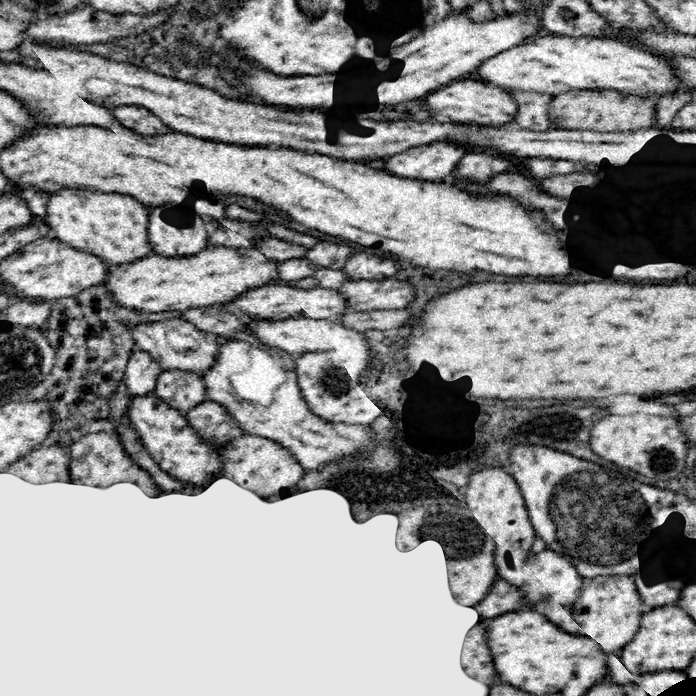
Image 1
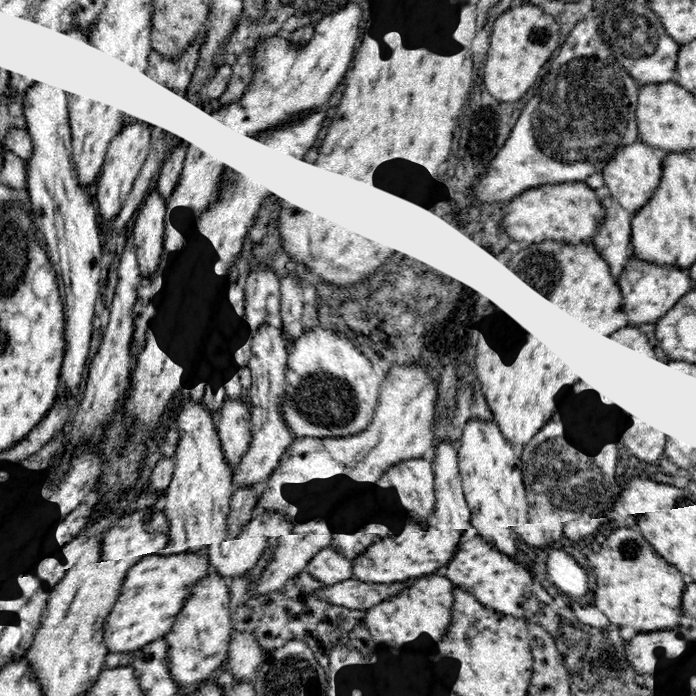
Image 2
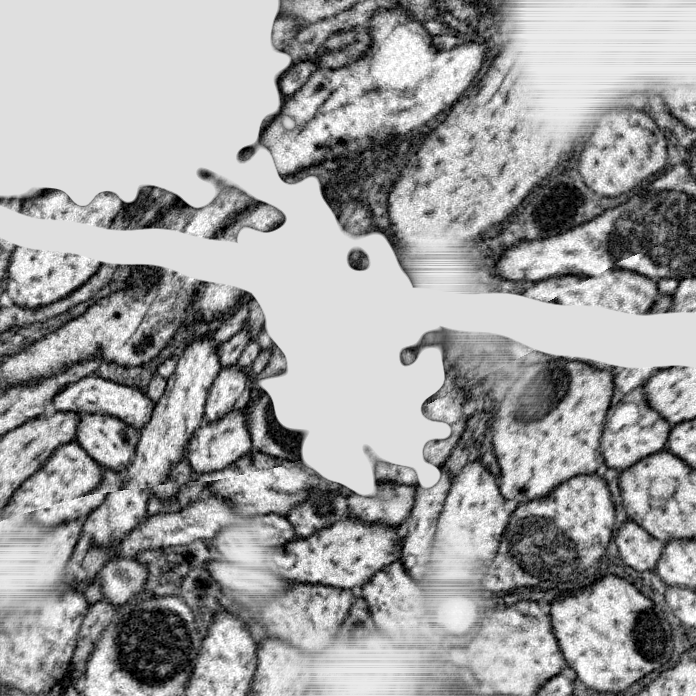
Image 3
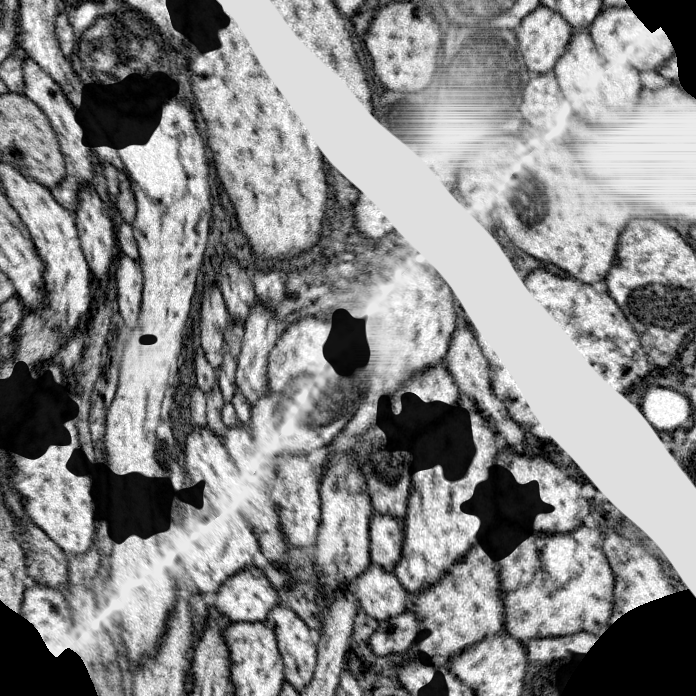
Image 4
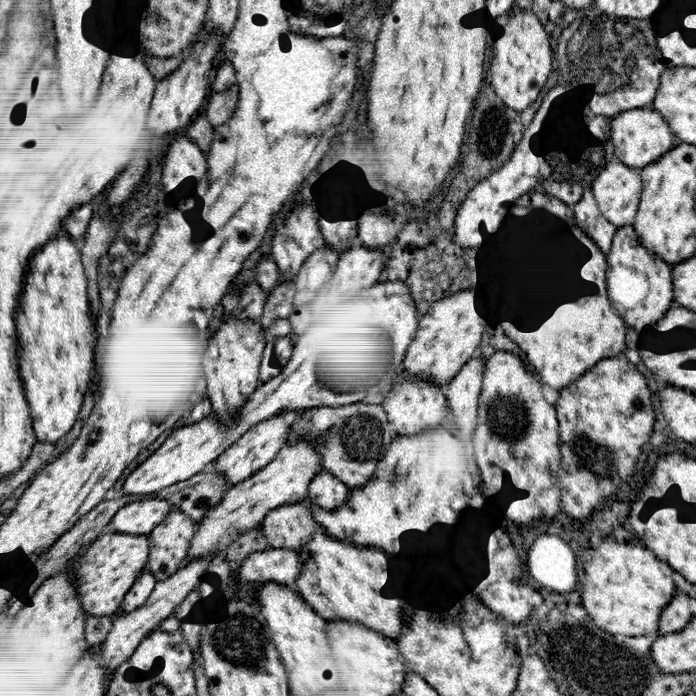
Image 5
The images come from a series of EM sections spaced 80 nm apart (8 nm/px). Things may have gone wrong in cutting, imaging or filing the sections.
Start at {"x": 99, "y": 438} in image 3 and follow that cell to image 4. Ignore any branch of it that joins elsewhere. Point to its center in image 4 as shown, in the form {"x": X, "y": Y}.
{"x": 247, "y": 599}

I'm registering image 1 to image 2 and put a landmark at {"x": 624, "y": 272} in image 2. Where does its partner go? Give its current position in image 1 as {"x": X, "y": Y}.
{"x": 483, "y": 618}

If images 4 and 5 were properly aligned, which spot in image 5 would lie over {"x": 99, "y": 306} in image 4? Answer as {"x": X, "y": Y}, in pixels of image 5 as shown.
{"x": 139, "y": 172}

